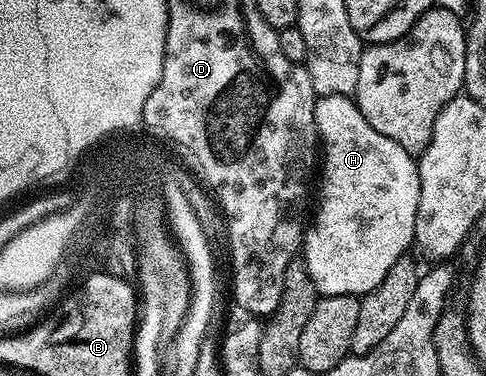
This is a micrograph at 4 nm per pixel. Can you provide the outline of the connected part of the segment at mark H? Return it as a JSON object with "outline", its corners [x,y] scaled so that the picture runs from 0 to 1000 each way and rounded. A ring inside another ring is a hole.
{"outline":[[[669,250],[650,258],[648,343],[654,375],[660,380],[665,476],[656,484],[656,561],[650,564],[648,582],[642,590],[638,582],[636,598],[630,604],[619,657],[619,689],[658,785],[728,782],[745,787],[767,766],[776,766],[776,755],[784,755],[784,745],[792,745],[792,723],[800,723],[800,713],[809,713],[809,702],[817,702],[817,691],[825,691],[848,662],[854,641],[854,598],[858,596],[860,524],[866,521],[862,447],[856,423],[842,404],[833,404],[833,394],[825,394],[825,383],[809,383],[809,372],[800,372],[800,362],[784,362],[784,351],[776,351],[767,340],[767,330],[759,330],[759,319],[751,319],[751,309],[743,309],[728,258],[710,250]]]}

